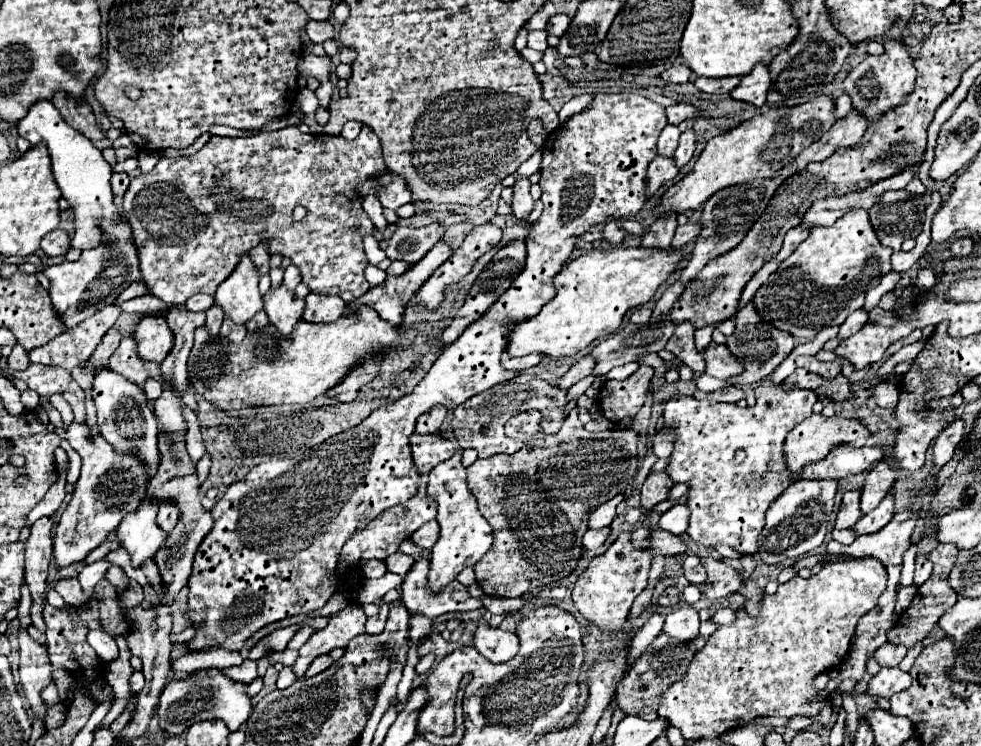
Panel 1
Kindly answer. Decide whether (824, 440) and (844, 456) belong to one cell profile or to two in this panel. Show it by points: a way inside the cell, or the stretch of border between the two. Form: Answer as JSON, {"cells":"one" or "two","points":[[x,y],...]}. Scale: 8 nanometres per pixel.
{"cells":"two","points":[[799,478],[803,473],[803,468],[823,461],[833,448],[838,448],[842,445],[863,447],[871,442]]}

